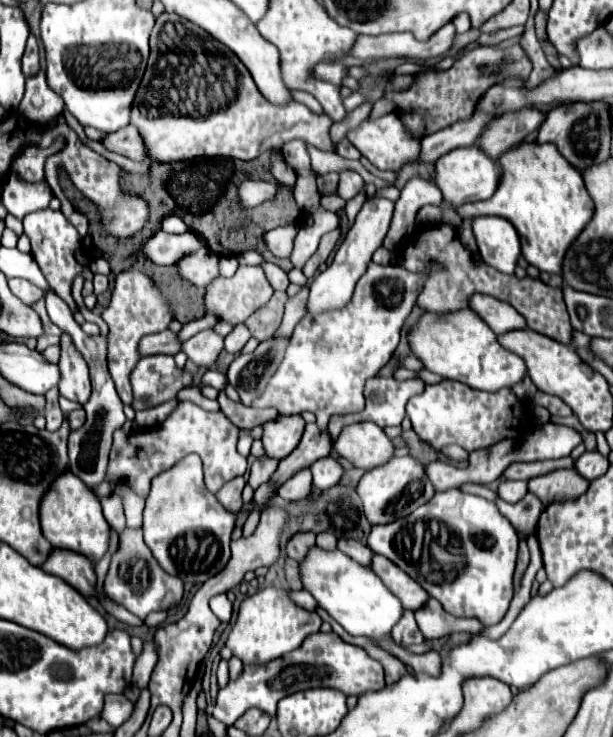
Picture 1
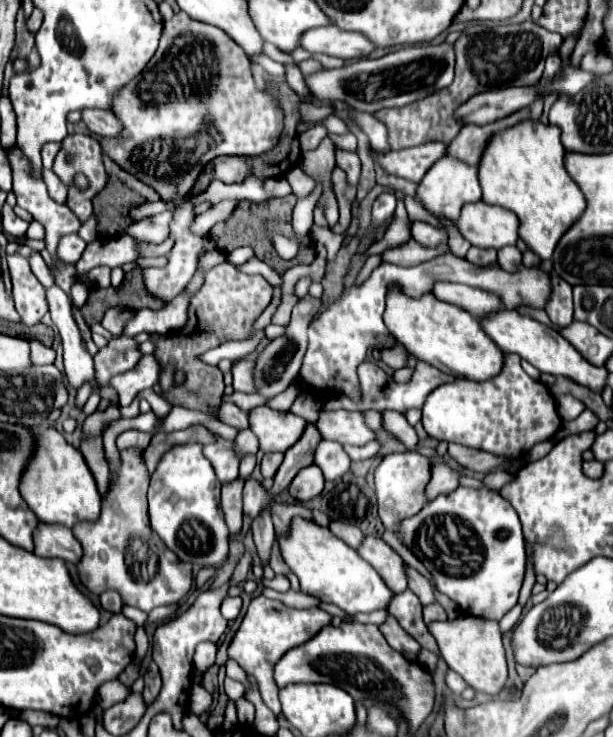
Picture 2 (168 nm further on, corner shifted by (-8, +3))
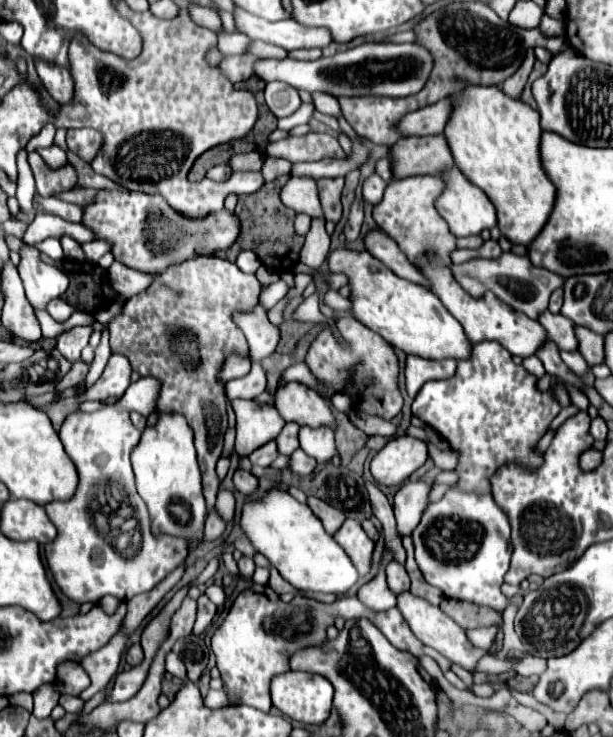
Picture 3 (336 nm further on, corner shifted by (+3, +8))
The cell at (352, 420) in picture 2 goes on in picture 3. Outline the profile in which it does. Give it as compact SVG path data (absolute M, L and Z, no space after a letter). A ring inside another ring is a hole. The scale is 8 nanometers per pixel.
M289 381L279 383L275 389L275 409L285 421L295 421L299 425L329 425L335 427L333 415L329 413L325 401L315 389L305 383Z

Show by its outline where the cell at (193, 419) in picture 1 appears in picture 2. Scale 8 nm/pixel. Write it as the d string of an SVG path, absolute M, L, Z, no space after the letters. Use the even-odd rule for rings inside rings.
M216 436L216 442L204 444L204 456L208 456L208 460L212 462L220 482L230 482L238 478L240 454L236 452L234 440L224 440L222 436Z

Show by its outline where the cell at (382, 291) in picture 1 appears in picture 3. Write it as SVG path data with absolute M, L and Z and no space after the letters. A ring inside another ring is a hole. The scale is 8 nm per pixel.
M503 253L499 259L471 259L461 265L453 265L455 279L471 293L471 295L483 295L487 289L491 289L501 301L511 305L515 311L525 313L529 319L537 319L541 311L547 309L549 295L553 289L563 287L565 277L551 273L545 267L535 267L529 257L521 257L515 253Z

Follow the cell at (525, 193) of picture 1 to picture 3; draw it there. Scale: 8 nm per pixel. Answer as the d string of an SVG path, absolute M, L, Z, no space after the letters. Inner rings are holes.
M465 85L453 97L455 97L453 113L447 119L443 135L449 143L455 165L473 185L477 185L491 199L497 211L499 231L511 243L527 245L529 241L533 241L533 237L537 237L537 233L549 219L549 213L555 201L555 187L539 165L539 141L541 141L539 119L541 117L535 109L531 109L521 99L513 99L505 95L497 85Z

